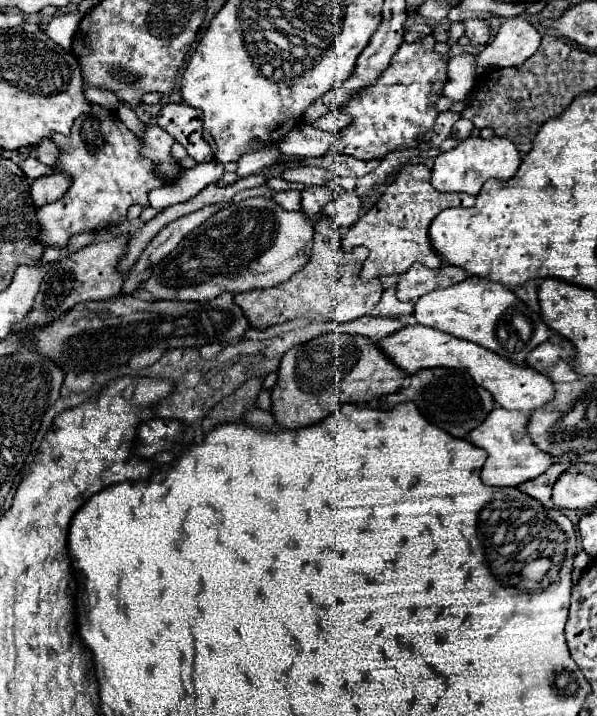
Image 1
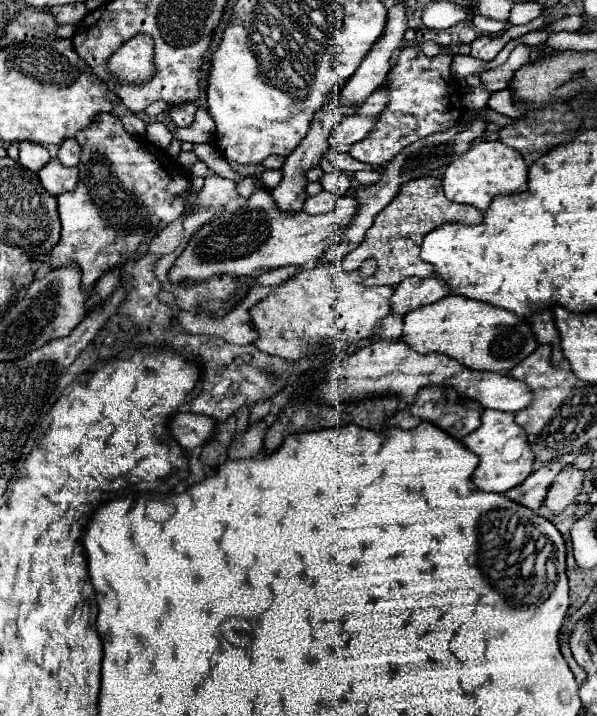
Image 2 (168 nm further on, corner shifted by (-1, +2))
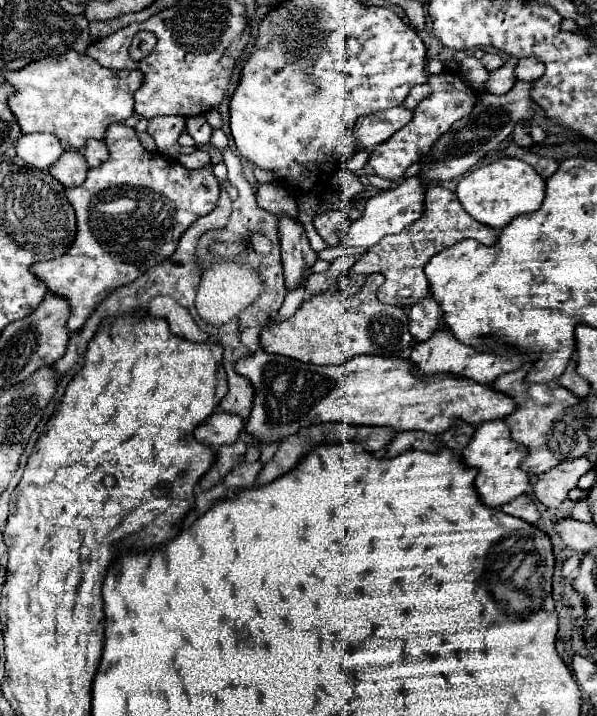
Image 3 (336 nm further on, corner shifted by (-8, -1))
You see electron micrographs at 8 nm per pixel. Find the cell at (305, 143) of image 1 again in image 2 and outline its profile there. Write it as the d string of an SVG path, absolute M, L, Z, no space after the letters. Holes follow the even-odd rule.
M346 116L340 126L334 128L334 132L330 134L330 146L338 148L338 150L348 150L354 142L362 140L370 130L372 130L372 122L374 118L370 116Z

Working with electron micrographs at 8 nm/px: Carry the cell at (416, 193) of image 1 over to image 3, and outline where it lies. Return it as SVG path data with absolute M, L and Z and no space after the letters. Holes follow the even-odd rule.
M431 185L427 189L425 197L425 213L421 219L411 223L407 229L403 229L397 235L387 235L381 239L377 245L369 249L369 253L361 255L361 259L349 269L349 273L337 283L339 291L345 297L353 297L361 285L365 283L365 277L371 273L381 273L385 275L385 283L379 289L379 301L387 305L401 305L409 307L415 301L423 301L429 295L427 289L427 279L423 277L423 267L427 261L437 255L439 251L453 247L455 243L463 239L477 239L483 245L495 245L499 237L499 231L475 221L459 203L453 191L441 187L441 185Z

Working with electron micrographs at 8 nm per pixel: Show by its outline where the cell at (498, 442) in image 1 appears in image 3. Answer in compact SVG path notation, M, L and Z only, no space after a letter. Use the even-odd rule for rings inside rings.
M499 419L487 421L477 427L473 439L463 449L461 459L467 467L473 467L479 471L475 479L475 487L483 505L501 507L525 493L525 489L529 487L529 475L523 469L519 469L519 463L525 455L527 455L527 449L523 449L523 445L515 445L515 441L507 437L507 425L503 425L503 421Z

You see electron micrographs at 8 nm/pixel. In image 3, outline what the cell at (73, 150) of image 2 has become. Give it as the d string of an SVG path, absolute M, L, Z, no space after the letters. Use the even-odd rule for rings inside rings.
M87 141L85 159L87 159L89 167L99 167L101 163L105 163L109 159L109 149L107 149L105 141Z

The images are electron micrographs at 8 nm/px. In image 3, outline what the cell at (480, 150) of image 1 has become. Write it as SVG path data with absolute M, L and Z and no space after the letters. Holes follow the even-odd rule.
M505 157L491 165L471 169L459 185L457 185L457 197L463 205L463 209L475 219L483 221L483 225L493 229L507 227L515 217L525 213L535 213L545 199L545 179L525 161Z

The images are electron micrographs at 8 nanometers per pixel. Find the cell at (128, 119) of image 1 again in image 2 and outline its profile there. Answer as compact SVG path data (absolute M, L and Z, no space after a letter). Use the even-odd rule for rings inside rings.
M150 120L150 122L146 122L146 138L148 138L154 146L166 148L166 146L172 142L172 132L166 128L166 124Z

